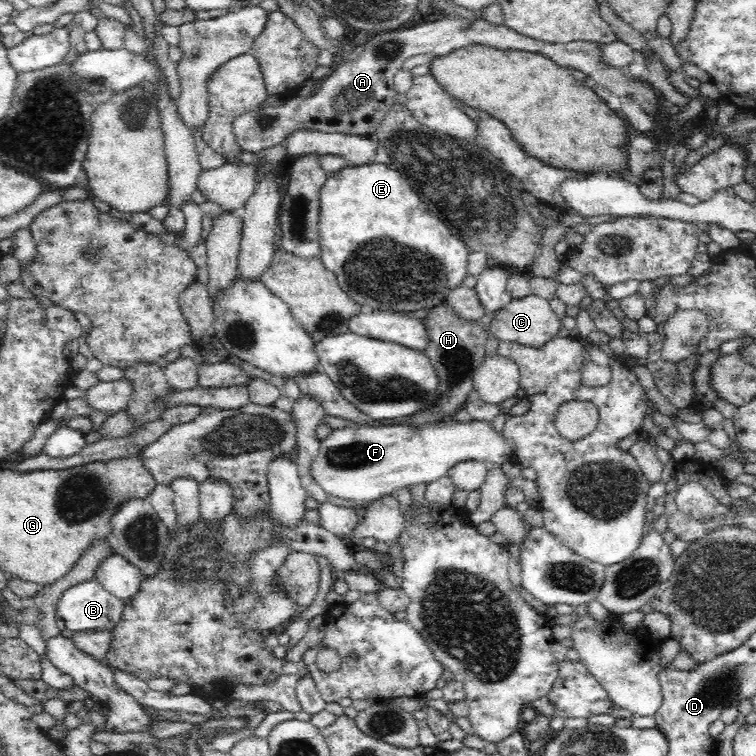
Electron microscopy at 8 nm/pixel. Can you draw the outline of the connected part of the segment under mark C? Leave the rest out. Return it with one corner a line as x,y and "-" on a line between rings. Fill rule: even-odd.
530,294
519,299
512,299
496,313
489,325
489,336
496,338
500,343
515,343
522,347
542,348
548,340
556,336
561,327
561,320
552,311
548,300

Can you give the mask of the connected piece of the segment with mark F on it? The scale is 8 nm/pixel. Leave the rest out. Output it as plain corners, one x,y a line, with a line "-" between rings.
454,419
452,422
427,425
416,429
402,424
334,429
332,434
320,441
319,454
311,468
311,476
328,495
346,499
348,503
368,503
390,494
396,494
396,491
403,487
435,482
448,474
448,470
454,464
464,460
478,460
488,466
502,466
504,462
514,461
512,445
505,440
500,422
476,420
458,422

